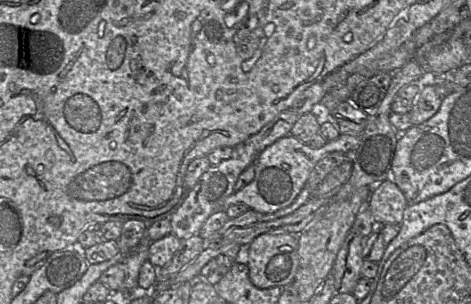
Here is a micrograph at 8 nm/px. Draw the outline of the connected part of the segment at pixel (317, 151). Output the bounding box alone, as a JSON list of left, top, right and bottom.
[222,134,359,214]

